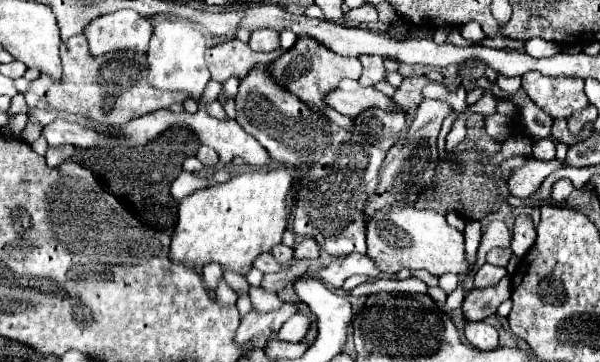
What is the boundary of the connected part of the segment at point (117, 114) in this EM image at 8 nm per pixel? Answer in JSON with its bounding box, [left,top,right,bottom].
[24,34,190,126]

